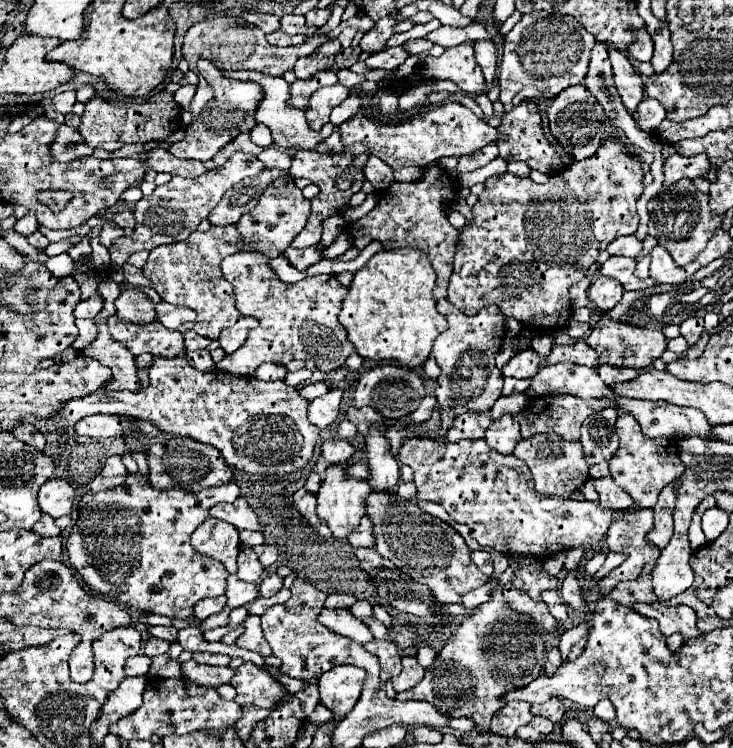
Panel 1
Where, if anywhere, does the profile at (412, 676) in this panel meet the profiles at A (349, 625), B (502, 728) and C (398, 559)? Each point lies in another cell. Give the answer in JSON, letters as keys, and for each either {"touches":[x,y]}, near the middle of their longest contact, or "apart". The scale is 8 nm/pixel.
{"A":"apart","B":"apart","C":"apart"}

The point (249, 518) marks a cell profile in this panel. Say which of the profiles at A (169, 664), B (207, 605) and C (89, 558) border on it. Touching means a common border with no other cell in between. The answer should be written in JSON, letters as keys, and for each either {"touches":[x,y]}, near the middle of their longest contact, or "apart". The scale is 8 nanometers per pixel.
{"A":"apart","B":"apart","C":{"touches":[221,502]}}

